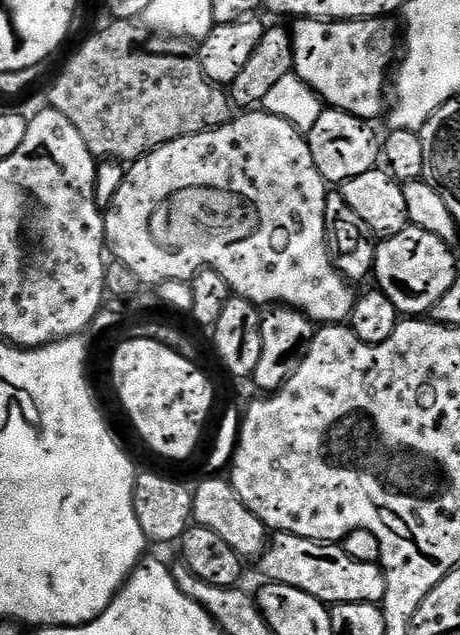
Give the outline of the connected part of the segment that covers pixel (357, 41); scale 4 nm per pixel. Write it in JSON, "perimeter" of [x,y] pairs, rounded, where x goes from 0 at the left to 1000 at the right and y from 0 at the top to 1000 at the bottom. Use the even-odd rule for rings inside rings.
{"perimeter":[[[824,25],[796,31],[639,30],[633,38],[637,113],[717,172],[761,176],[789,191],[811,192],[828,175],[828,181],[839,175],[837,131],[843,126],[848,131],[867,82],[867,44],[863,50],[854,35]]]}

